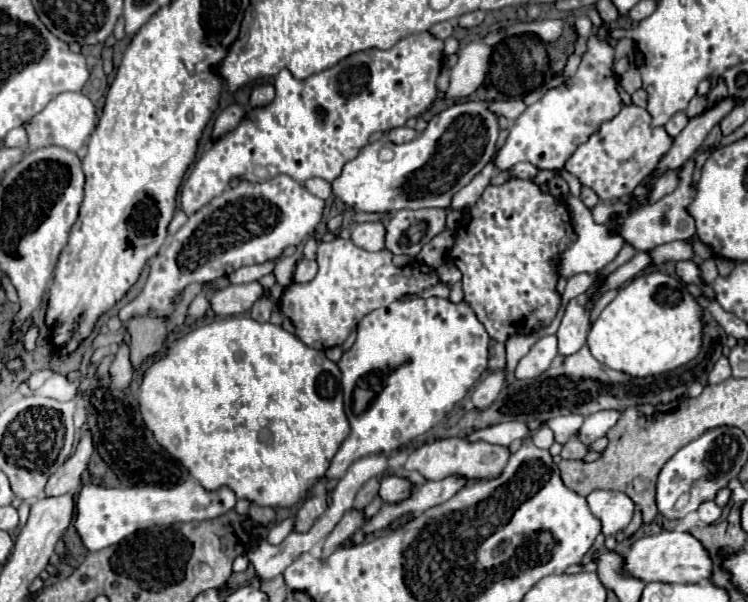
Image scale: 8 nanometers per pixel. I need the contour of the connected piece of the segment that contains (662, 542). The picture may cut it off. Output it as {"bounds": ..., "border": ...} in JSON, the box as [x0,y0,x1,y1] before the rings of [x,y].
{"bounds":[623,532,711,584],"border":[[[659,532],[643,536],[629,546],[627,556],[623,558],[623,572],[627,576],[639,578],[643,582],[679,582],[693,584],[711,576],[711,558],[699,540],[687,532]]]}

